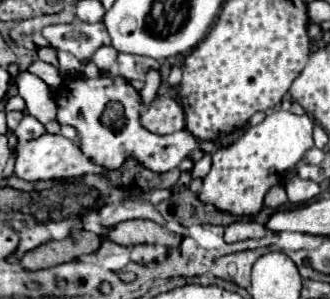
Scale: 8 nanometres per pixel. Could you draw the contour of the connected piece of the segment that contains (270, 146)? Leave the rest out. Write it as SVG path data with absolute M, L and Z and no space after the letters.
M277 109L263 123L251 127L239 141L213 153L213 167L203 179L199 199L233 215L253 215L263 209L263 197L277 183L277 171L295 169L303 155L313 147L313 119Z

